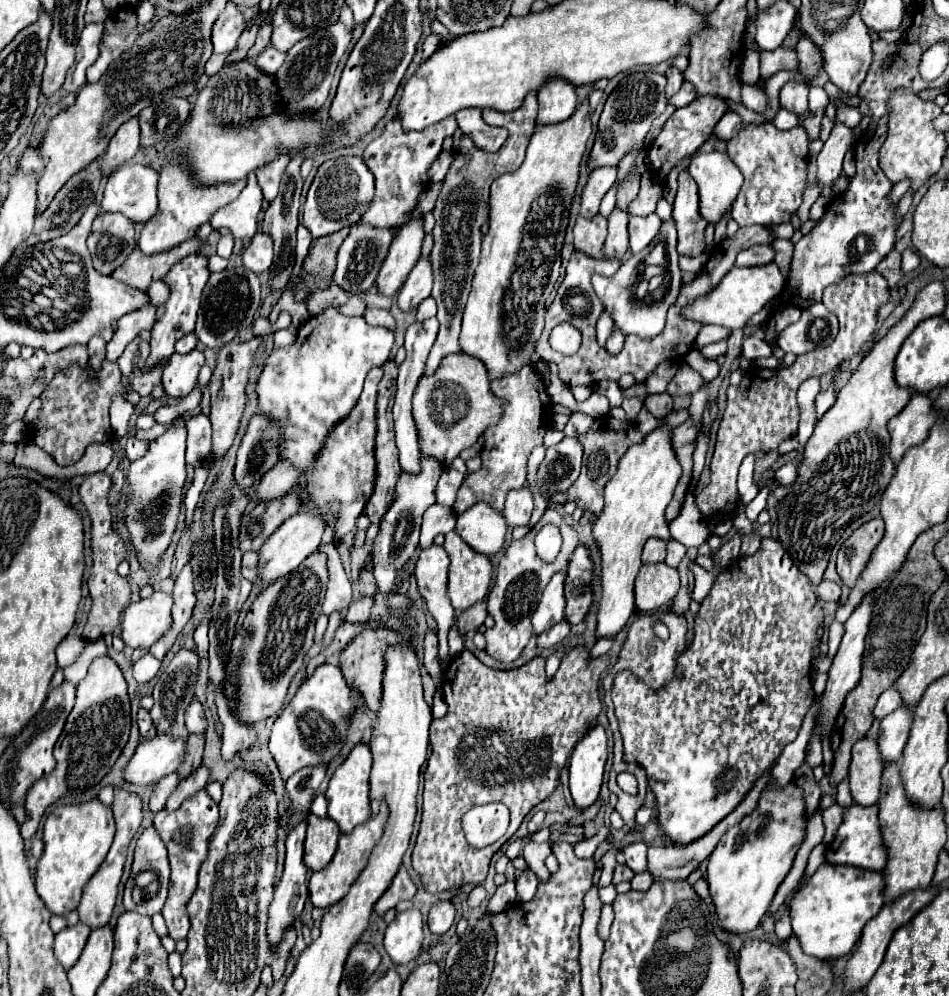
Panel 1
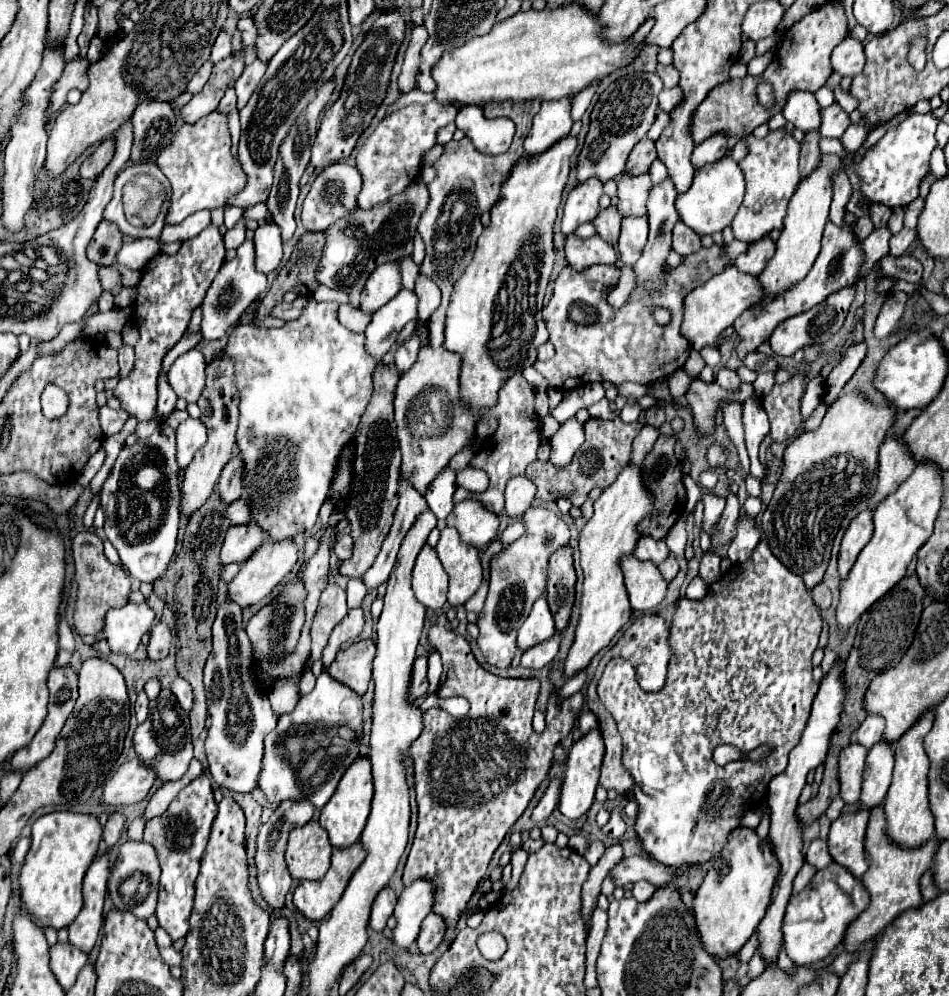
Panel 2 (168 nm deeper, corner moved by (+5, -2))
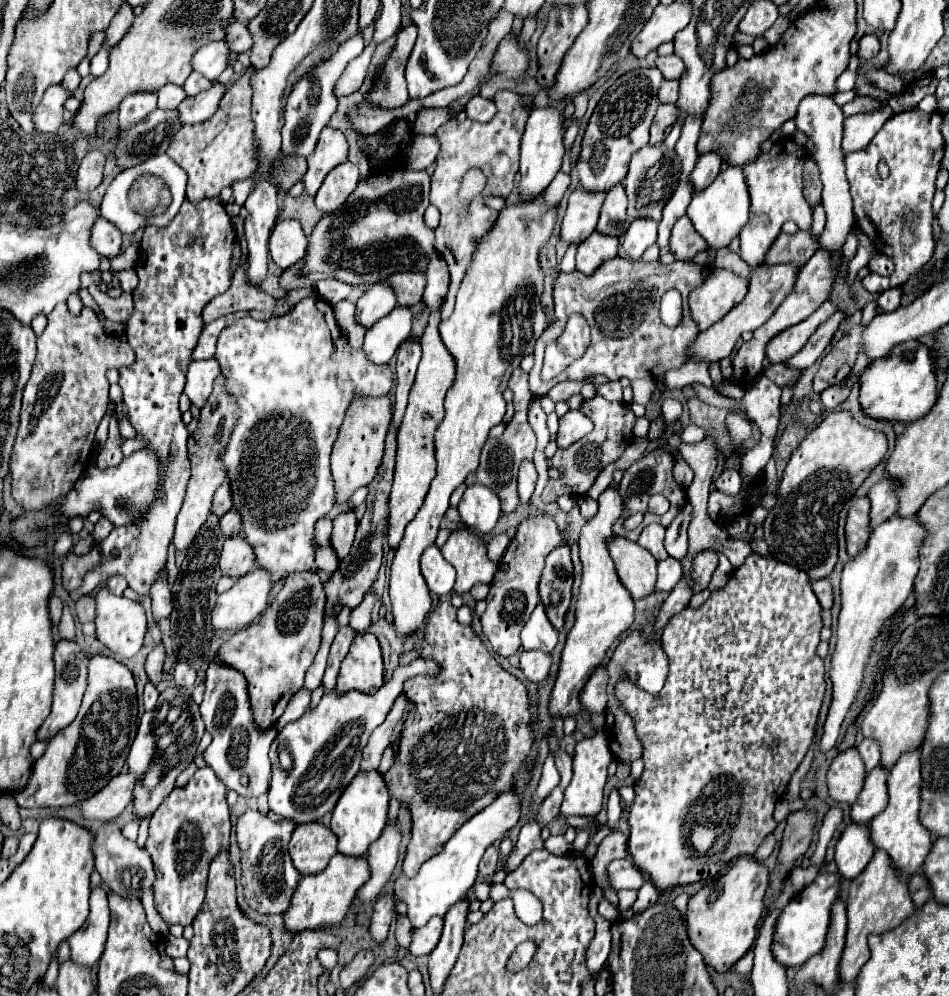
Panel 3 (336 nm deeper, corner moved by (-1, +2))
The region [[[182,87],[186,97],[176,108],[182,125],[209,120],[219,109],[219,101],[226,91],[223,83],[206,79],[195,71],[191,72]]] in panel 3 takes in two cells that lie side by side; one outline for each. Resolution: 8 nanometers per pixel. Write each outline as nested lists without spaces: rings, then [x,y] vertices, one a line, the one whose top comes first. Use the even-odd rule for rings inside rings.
[[[192,71],[182,87],[185,91],[186,97],[193,97],[201,94],[204,90],[211,88],[213,83],[214,81],[206,79],[205,76]]]
[[[214,81],[211,88],[193,97],[185,97],[176,108],[179,121],[182,125],[198,124],[209,120],[219,109],[219,101],[223,98],[226,89],[223,83]]]

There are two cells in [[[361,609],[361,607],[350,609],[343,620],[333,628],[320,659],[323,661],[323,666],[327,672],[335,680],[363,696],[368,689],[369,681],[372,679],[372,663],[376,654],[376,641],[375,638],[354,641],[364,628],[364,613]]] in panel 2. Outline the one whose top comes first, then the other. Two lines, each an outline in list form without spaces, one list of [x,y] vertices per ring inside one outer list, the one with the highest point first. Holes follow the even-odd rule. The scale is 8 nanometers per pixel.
[[[361,607],[350,609],[348,614],[333,628],[329,635],[326,648],[323,649],[322,657],[323,666],[328,668],[333,659],[336,658],[337,652],[353,642],[364,628],[364,613]]]
[[[375,638],[349,642],[337,652],[336,658],[326,670],[335,680],[363,696],[372,679],[375,654]]]

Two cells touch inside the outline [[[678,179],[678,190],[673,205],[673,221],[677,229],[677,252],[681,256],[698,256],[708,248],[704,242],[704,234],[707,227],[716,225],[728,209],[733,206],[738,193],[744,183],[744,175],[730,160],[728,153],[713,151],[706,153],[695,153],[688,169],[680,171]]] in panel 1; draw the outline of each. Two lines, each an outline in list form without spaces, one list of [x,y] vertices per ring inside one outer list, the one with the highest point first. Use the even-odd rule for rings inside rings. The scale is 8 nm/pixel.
[[[713,151],[708,154],[695,153],[695,157],[687,170],[697,184],[699,196],[698,213],[708,225],[718,224],[736,201],[736,197],[744,183],[744,175],[736,167],[736,164],[730,160],[728,153],[720,151]]]
[[[680,171],[678,190],[673,205],[673,221],[677,229],[677,252],[681,256],[698,256],[708,248],[704,242],[704,234],[707,234],[709,226],[704,221],[699,209],[699,196],[697,184],[689,171]]]

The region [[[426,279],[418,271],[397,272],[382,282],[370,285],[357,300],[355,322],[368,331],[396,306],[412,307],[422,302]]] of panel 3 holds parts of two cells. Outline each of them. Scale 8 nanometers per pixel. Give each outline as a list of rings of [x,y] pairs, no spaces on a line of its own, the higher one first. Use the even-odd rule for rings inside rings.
[[[418,271],[397,272],[384,278],[382,283],[393,287],[398,306],[412,307],[422,302],[426,279]]]
[[[384,283],[370,285],[369,290],[357,300],[355,322],[368,331],[378,321],[393,311],[397,300],[393,287]]]

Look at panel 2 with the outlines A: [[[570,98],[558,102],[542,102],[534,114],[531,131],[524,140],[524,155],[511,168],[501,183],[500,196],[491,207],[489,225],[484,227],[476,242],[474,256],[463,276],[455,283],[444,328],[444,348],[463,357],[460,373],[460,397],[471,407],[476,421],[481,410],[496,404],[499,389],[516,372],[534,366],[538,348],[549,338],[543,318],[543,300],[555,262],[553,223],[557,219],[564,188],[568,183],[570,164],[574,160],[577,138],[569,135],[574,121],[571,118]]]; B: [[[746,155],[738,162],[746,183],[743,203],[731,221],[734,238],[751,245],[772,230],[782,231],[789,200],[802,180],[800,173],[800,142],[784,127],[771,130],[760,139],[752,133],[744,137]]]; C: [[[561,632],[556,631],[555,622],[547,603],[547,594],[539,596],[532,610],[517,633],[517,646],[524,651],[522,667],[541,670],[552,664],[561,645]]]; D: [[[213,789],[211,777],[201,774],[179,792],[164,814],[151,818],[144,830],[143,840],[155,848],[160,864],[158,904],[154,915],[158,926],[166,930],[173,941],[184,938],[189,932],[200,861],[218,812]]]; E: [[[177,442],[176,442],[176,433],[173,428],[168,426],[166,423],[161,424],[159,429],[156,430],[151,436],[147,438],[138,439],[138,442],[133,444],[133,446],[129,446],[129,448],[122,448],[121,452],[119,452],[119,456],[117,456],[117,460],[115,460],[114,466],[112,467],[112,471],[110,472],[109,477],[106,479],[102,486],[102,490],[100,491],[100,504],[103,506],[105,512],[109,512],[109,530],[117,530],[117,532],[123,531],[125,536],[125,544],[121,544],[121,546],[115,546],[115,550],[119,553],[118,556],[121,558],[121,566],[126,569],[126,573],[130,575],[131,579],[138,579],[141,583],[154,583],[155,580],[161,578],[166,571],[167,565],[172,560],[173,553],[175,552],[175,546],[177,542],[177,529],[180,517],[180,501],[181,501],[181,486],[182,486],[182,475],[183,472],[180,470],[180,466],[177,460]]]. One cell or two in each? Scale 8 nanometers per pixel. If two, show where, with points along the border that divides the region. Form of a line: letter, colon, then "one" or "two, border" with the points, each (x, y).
A: two, border (568, 135), (559, 139), (540, 154), (532, 157), (524, 156)
B: one
C: two, border (555, 630), (548, 639), (535, 643), (524, 651)
D: one
E: one

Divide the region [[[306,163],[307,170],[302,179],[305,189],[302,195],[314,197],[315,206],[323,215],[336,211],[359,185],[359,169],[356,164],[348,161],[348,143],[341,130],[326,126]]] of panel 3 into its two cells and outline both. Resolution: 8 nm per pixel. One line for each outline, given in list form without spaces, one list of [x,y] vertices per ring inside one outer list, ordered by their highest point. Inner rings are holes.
[[[326,126],[319,135],[311,157],[306,159],[307,170],[302,179],[305,189],[302,195],[305,197],[315,197],[328,172],[331,172],[335,166],[339,166],[339,164],[345,161],[348,161],[348,143],[346,136],[344,136],[343,131]]]
[[[345,161],[328,172],[323,184],[314,197],[316,208],[323,215],[336,211],[337,207],[348,200],[348,196],[359,185],[360,174],[356,164]]]

